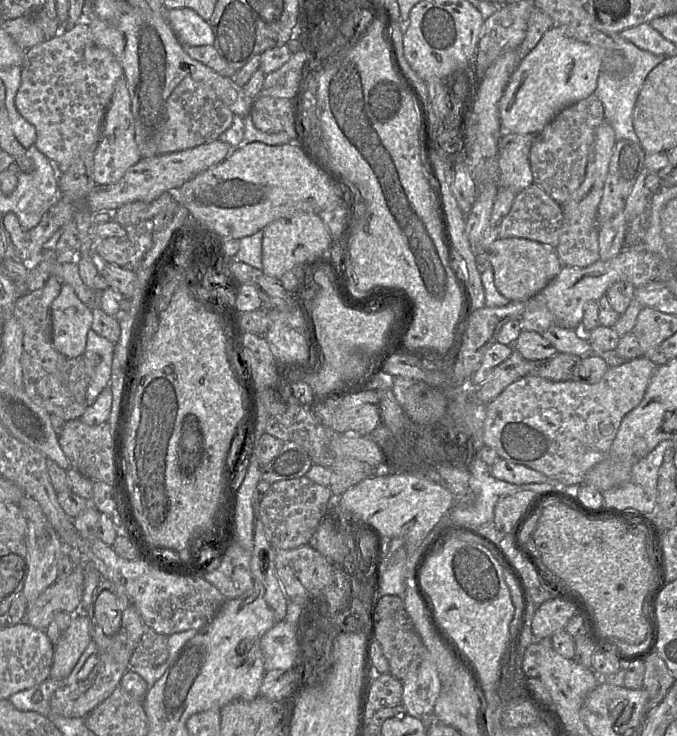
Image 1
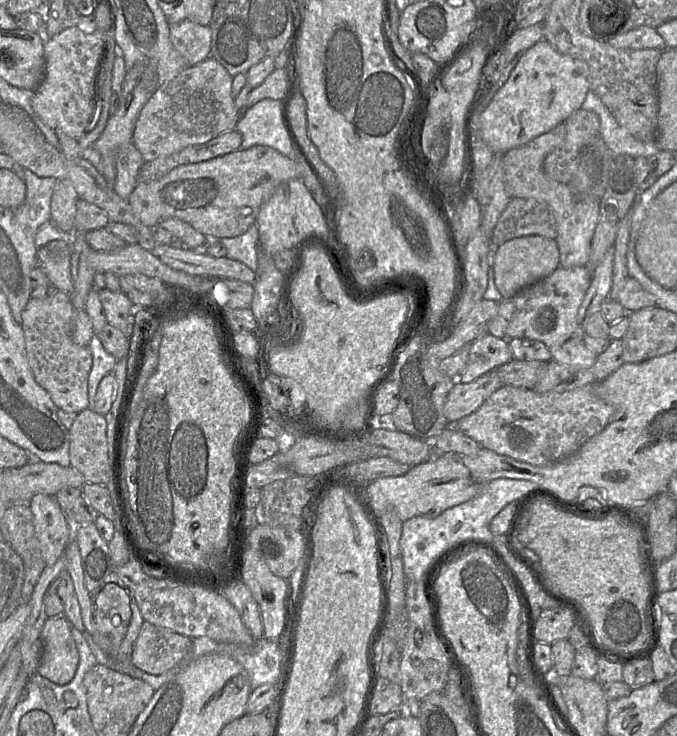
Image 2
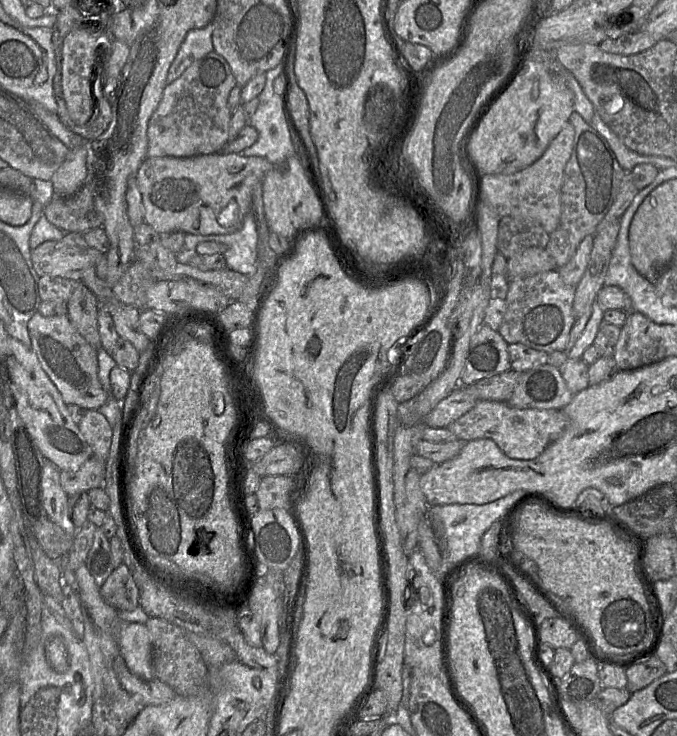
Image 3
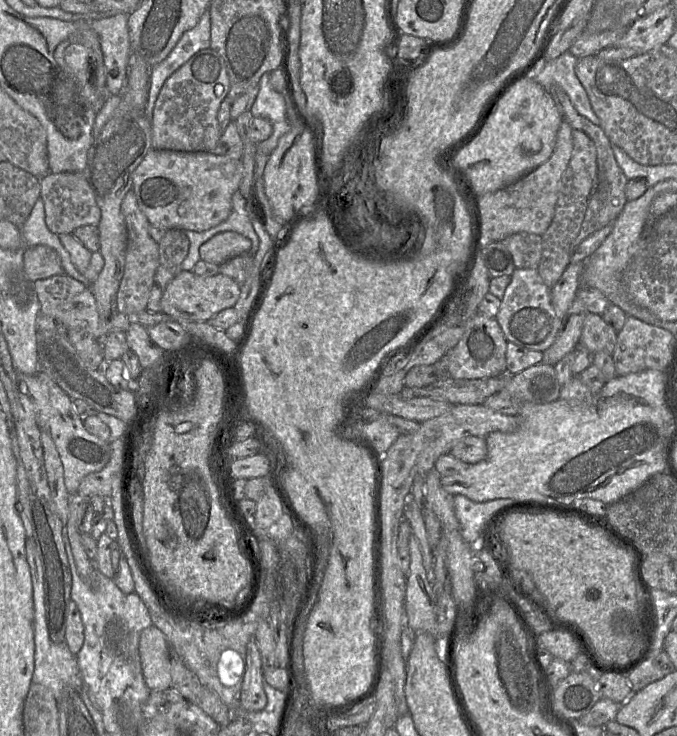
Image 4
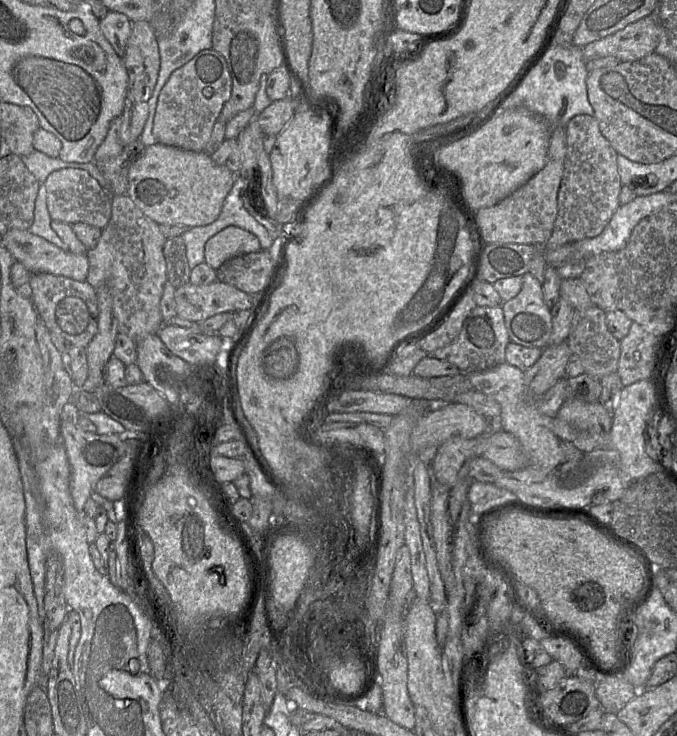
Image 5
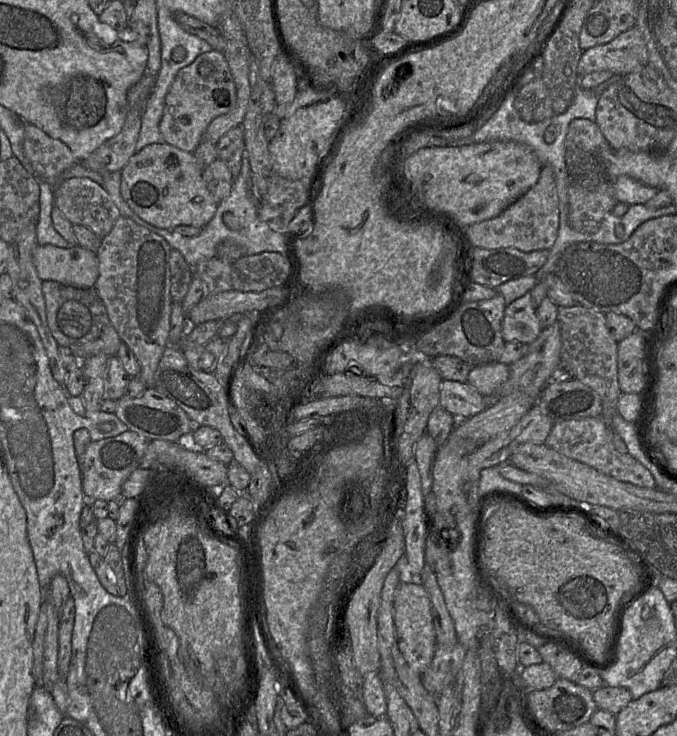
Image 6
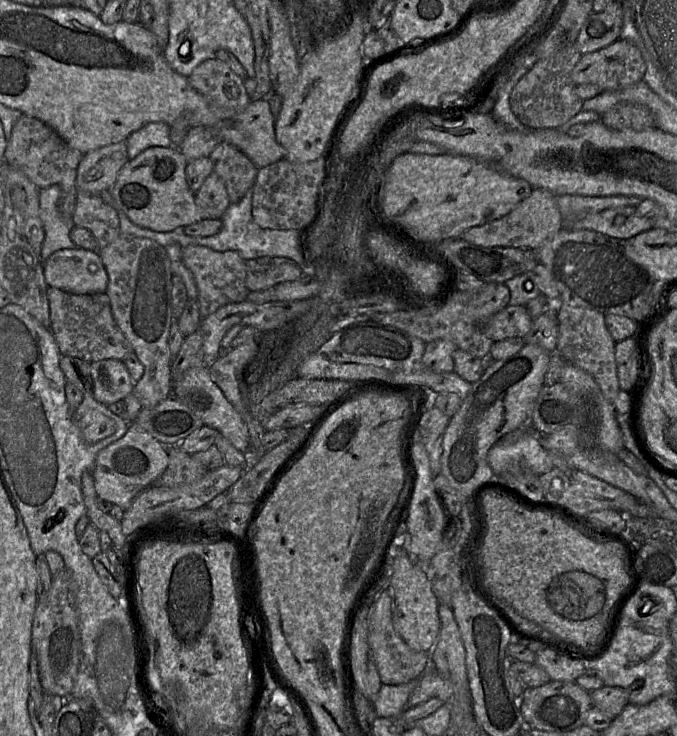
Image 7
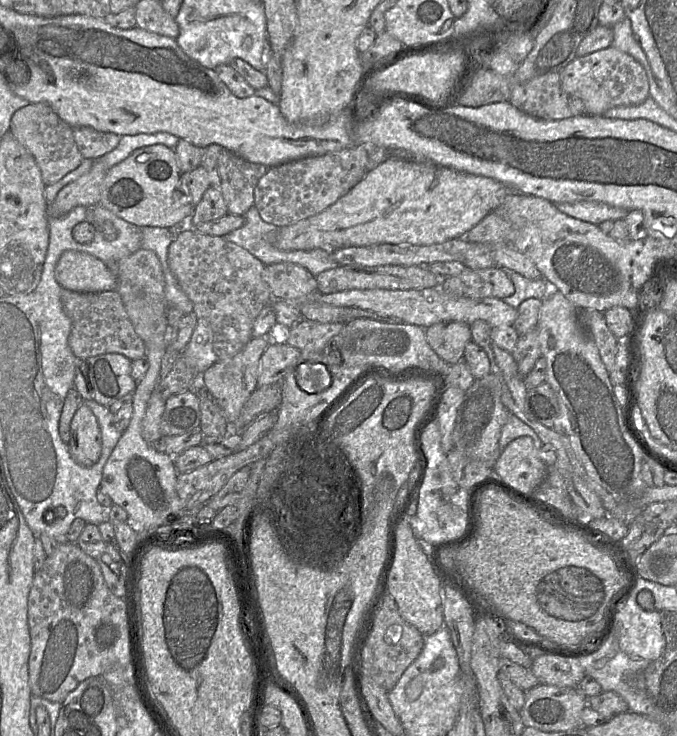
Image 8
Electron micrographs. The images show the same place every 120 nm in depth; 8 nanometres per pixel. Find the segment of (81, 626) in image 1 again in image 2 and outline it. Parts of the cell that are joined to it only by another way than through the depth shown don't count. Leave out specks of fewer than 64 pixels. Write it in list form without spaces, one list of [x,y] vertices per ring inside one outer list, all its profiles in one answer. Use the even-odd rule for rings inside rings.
[[[64,615],[46,617],[40,639],[43,655],[38,673],[54,684],[68,684],[75,676],[79,662],[71,623]]]

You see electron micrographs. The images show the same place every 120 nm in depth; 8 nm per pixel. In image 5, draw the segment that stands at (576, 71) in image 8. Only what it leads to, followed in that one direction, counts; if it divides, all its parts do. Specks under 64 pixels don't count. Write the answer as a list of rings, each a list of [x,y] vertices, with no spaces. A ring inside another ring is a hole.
[[[651,16],[583,47],[586,60],[613,56],[620,62],[632,62],[655,52],[659,29]]]

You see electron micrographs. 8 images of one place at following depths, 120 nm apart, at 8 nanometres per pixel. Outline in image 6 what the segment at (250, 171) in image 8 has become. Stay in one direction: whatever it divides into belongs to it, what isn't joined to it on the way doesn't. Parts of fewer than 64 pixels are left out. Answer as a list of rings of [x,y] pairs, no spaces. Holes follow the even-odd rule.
[[[242,125],[230,129],[216,144],[217,158],[230,169],[233,181],[241,172],[242,159],[245,153],[244,130]]]

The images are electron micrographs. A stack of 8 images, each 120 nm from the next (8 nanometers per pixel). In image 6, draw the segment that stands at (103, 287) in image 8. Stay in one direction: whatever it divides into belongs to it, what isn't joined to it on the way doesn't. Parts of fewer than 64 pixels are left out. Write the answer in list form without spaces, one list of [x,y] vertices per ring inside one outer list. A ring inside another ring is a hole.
[[[38,245],[33,251],[33,262],[41,281],[93,288],[99,276],[96,253],[79,245],[69,248]]]

